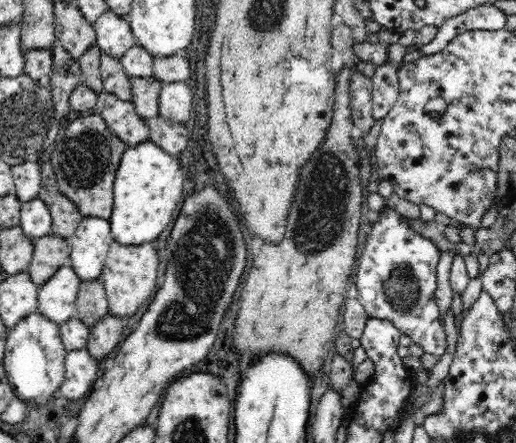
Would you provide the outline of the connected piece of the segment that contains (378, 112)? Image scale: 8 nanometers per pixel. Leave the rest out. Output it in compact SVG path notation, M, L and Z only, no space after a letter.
M391 61L376 67L372 77L373 118L383 119L399 95L399 65Z

